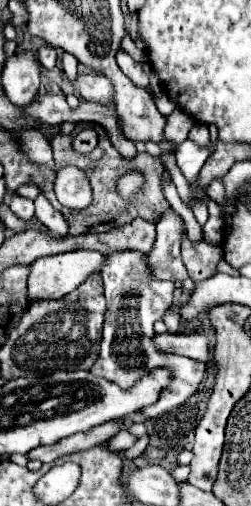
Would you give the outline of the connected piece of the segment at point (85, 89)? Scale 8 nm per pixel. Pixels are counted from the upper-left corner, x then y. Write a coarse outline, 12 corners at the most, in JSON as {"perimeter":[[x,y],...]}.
{"perimeter":[[82,73],[72,85],[82,99],[108,103],[114,89],[100,73]]}

